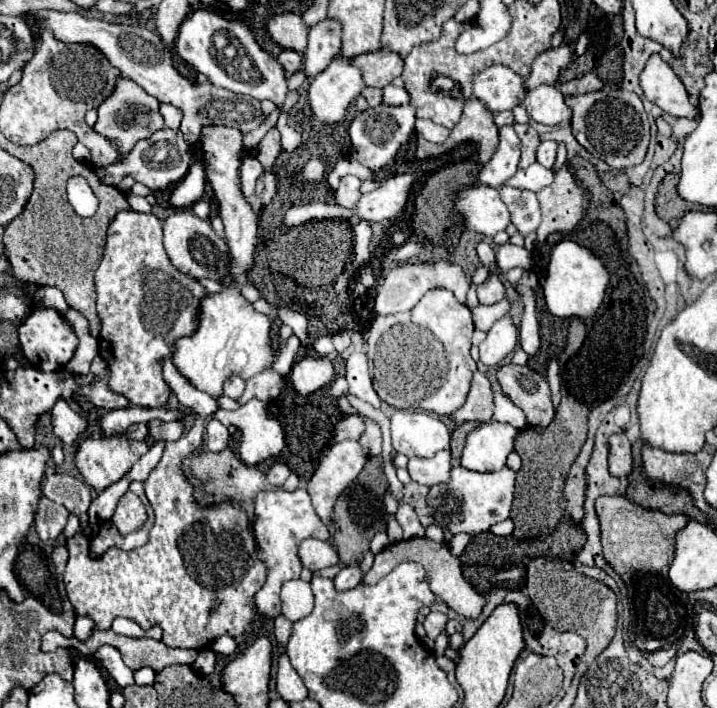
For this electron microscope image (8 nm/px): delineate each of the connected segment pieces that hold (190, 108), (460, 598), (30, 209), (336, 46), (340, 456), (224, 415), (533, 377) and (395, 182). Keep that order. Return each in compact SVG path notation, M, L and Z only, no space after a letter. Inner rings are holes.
M39 11L37 19L43 21L45 27L53 31L53 35L65 43L89 43L95 45L103 55L109 59L113 67L117 67L123 77L139 83L149 95L153 95L159 103L169 103L183 111L183 123L179 131L183 133L187 143L193 143L199 137L199 131L205 125L229 125L237 127L243 133L249 133L267 121L265 113L261 111L261 103L249 95L239 95L213 83L193 83L183 77L175 65L173 55L165 47L157 33L149 31L141 25L117 25L103 19L89 19L77 11L59 13L59 11Z
M415 537L415 539L409 539L409 541L399 541L399 543L393 543L389 547L385 547L379 555L375 555L375 563L373 567L369 569L369 573L365 575L363 583L377 583L381 577L385 577L387 573L391 573L399 563L403 561L419 561L425 569L427 569L427 575L429 575L429 583L431 583L431 591L441 597L453 611L457 611L459 615L463 617L469 617L469 619L475 619L479 617L479 613L483 611L483 607L487 605L487 599L485 595L481 595L461 573L461 561L457 555L451 555L447 543L437 543L437 541L431 541L427 537Z
M61 129L51 133L37 145L21 147L23 153L17 155L35 169L35 189L27 201L23 213L11 221L3 233L5 253L13 267L17 279L37 285L55 285L65 293L65 299L71 307L87 313L91 321L91 335L99 337L101 319L97 315L97 291L93 283L95 269L103 259L107 227L119 211L129 211L129 203L123 191L113 185L103 185L91 163L73 159L71 151L77 143L75 133ZM73 175L83 175L95 195L99 197L99 209L93 217L79 217L71 203L67 201L67 181Z
M323 19L309 29L309 45L303 63L307 77L315 77L331 63L335 53L341 49L341 31L343 25L337 19Z
M341 441L321 459L319 467L307 481L307 493L323 523L331 521L335 499L359 475L363 465L365 453L357 441Z
M251 399L247 405L235 411L219 409L213 417L227 427L235 425L237 429L241 429L243 437L239 455L247 465L275 457L285 447L285 433L279 419L269 417L267 405L259 399Z
M503 365L497 371L503 393L525 411L529 425L549 425L555 417L547 379L529 367Z
M401 173L395 177L389 177L381 183L377 191L365 193L357 203L357 215L367 221L385 221L395 219L409 197L411 185L415 181L415 173Z

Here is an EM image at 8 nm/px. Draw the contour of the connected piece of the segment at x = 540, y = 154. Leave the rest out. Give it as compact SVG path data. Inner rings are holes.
M541 141L539 149L537 149L537 161L551 169L553 163L555 163L555 155L557 155L557 143L555 141Z

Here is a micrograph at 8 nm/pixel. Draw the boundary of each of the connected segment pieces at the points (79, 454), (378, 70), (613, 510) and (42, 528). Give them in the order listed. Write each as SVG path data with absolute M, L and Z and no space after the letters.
M105 437L105 439L83 439L77 443L75 451L75 465L83 477L83 481L93 487L97 493L105 491L109 485L119 481L137 461L141 455L145 455L149 449L143 445L143 441L133 441L127 437Z
M371 51L371 53L361 53L355 59L355 65L363 69L363 79L369 87L385 87L393 79L397 79L403 73L405 61L399 53L393 51Z
M603 495L595 501L595 509L601 523L603 555L621 577L635 577L639 573L659 573L667 577L669 565L675 557L675 535L687 525L687 515L651 511L623 495Z
M45 497L39 499L35 509L35 531L39 539L57 539L67 523L69 511L63 505L57 505Z

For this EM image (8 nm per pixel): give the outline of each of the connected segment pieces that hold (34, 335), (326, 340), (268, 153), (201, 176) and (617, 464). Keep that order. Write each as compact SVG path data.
M37 303L31 305L31 313L17 325L17 333L25 357L31 361L33 367L41 371L61 371L71 361L79 345L79 339L67 319L57 309L41 307Z
M329 335L319 337L319 339L313 343L313 349L315 349L319 355L331 355L331 353L335 353L335 345L333 345L333 339L331 339Z
M273 127L273 129L263 137L263 141L257 145L257 153L255 153L255 155L259 157L259 161L261 161L261 165L263 165L265 169L271 169L279 153L281 153L281 139L279 139L279 131Z
M193 163L185 179L173 189L171 193L171 205L175 207L191 207L195 201L201 199L205 187L205 171L201 163Z
M615 433L609 437L609 471L615 477L625 477L633 469L633 457L631 457L631 443L625 433Z

